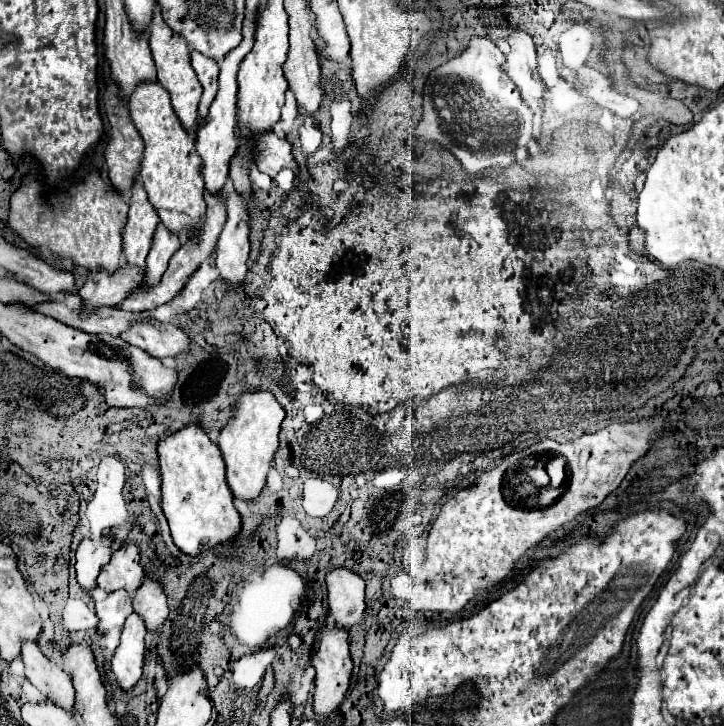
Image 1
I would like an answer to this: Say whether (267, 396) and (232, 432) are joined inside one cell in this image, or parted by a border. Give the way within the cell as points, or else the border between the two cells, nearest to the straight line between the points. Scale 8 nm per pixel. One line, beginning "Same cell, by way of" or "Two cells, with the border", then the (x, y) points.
Same cell, by way of (247, 431)

